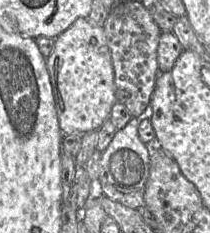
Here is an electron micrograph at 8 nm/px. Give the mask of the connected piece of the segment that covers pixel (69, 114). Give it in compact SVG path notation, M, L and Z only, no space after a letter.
M88 18L77 19L55 38L55 47L46 64L62 133L84 134L99 130L117 102L112 56L104 27L93 25Z

